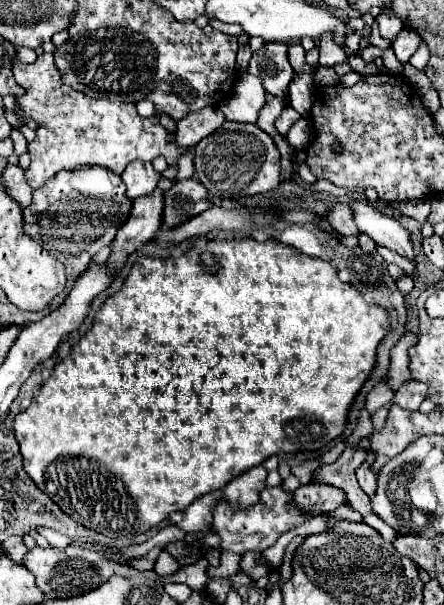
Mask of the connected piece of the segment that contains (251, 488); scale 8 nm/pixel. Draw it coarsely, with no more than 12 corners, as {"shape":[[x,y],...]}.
{"shape":[[253,466],[233,478],[223,494],[233,508],[247,508],[265,488],[267,468]]}

